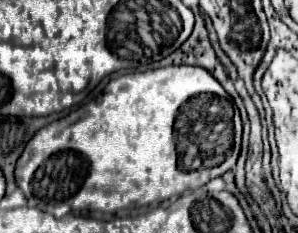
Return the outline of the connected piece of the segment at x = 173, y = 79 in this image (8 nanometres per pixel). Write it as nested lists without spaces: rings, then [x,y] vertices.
[[[166,66],[124,74],[110,80],[98,100],[34,134],[18,158],[16,184],[28,196],[28,206],[44,212],[56,204],[116,212],[160,203],[232,168],[224,162],[228,142],[220,142],[220,122],[238,120],[238,114],[234,100],[206,68]]]

